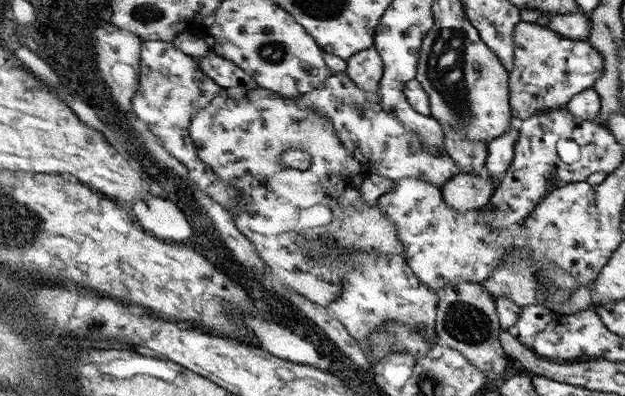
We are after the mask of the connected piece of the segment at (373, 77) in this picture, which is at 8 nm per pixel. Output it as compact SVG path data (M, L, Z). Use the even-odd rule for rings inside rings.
M375 47L352 55L346 60L348 67L345 72L352 83L363 91L375 93L379 90L379 82L383 79L383 58Z

